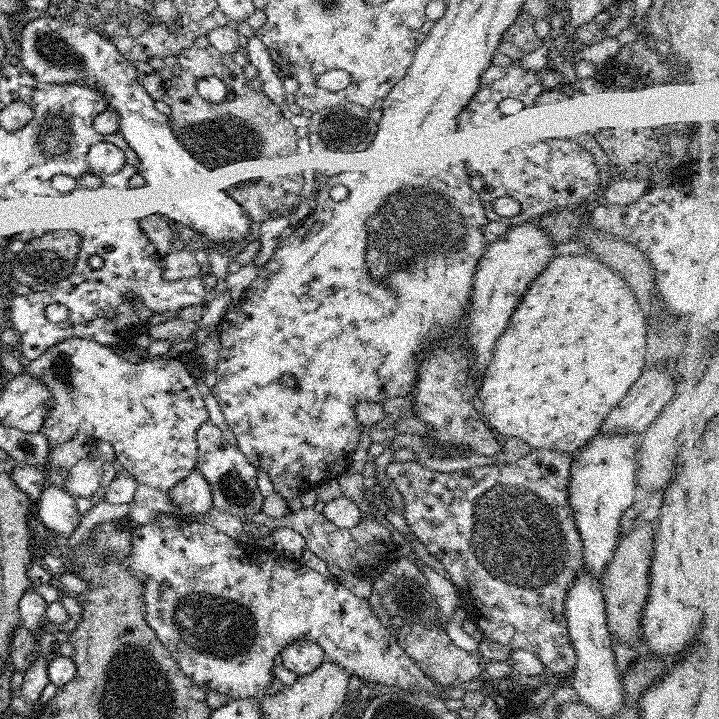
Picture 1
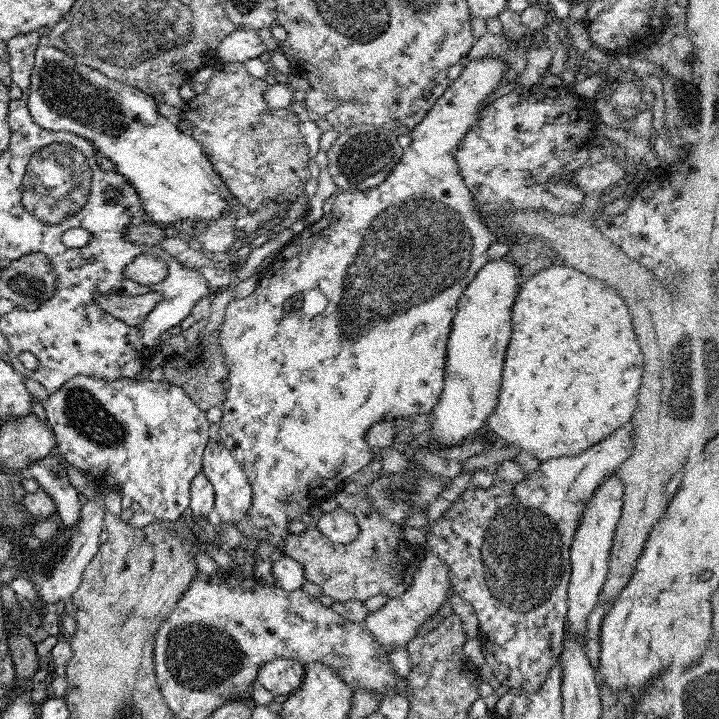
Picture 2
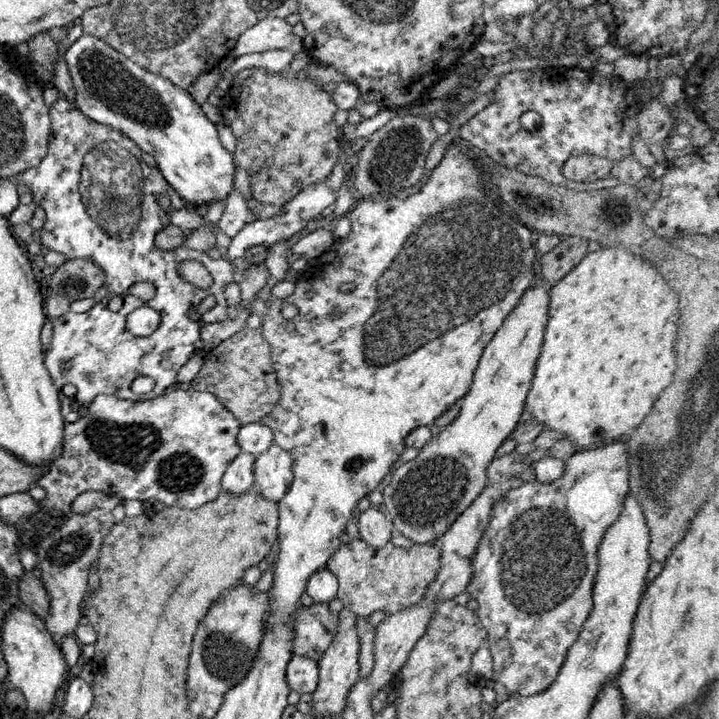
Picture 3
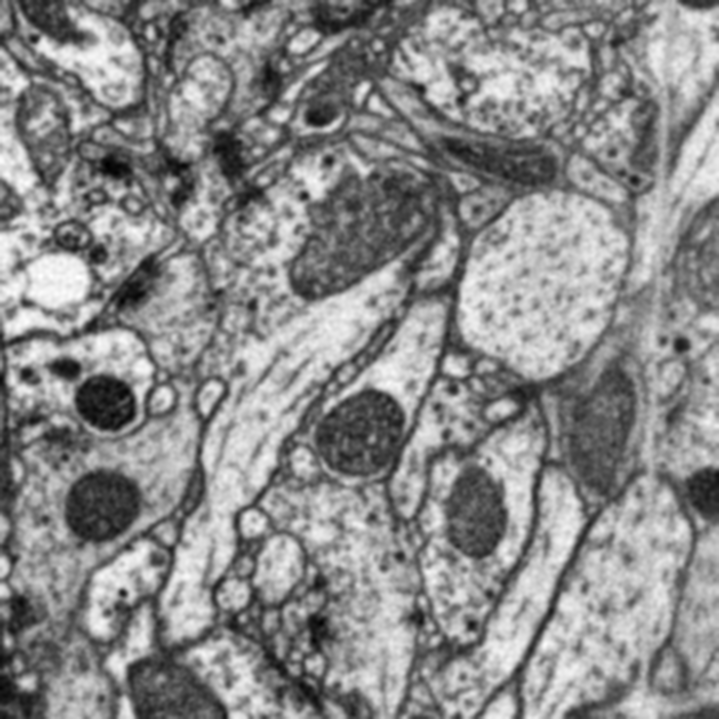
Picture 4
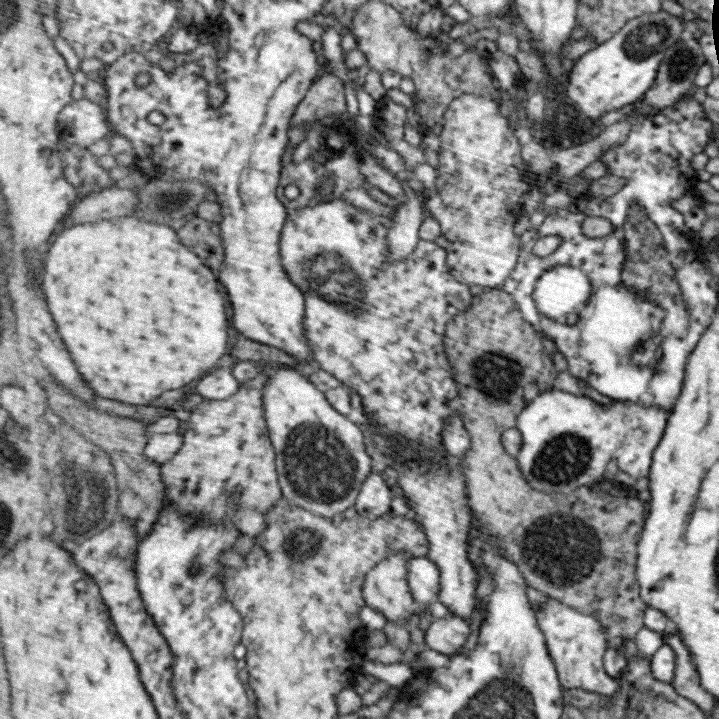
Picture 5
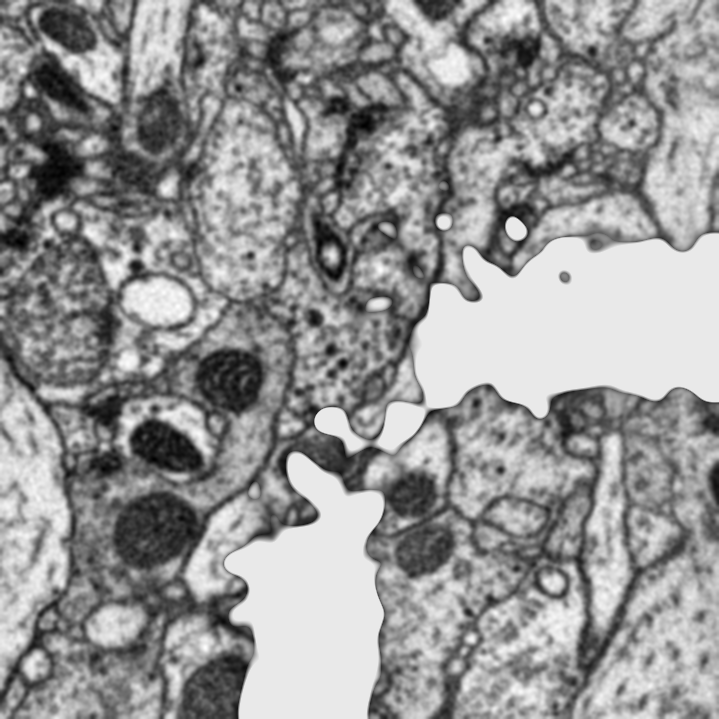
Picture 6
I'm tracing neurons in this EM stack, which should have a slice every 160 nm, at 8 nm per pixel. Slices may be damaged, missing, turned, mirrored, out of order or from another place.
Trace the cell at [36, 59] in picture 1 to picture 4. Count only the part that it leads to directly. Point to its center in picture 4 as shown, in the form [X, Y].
[101, 51]

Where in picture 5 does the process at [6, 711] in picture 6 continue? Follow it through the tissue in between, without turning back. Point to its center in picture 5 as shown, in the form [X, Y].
[687, 682]

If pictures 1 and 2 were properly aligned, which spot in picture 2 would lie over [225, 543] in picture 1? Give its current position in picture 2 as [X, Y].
[223, 565]

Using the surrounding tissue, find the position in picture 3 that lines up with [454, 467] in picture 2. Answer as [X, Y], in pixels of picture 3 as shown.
[477, 466]

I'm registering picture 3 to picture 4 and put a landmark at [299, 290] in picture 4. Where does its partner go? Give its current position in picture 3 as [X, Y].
[378, 356]

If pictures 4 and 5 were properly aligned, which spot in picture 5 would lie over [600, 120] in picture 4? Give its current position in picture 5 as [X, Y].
[87, 155]

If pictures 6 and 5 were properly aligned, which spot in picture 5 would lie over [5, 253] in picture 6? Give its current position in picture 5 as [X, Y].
[708, 237]

